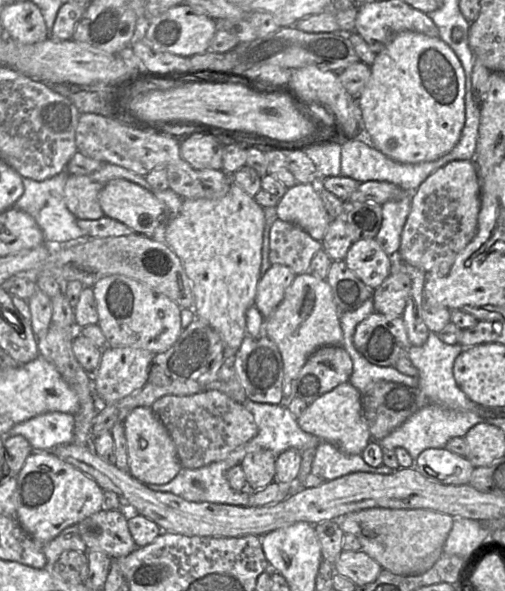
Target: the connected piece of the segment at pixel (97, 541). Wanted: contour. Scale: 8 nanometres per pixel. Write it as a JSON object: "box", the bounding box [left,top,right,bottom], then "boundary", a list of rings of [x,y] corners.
{"box":[79,504,139,558],"boundary":[[[123,504],[123,509],[102,509],[79,522],[79,532],[87,548],[101,550],[111,558],[127,556],[139,548],[128,528],[128,512]]]}

